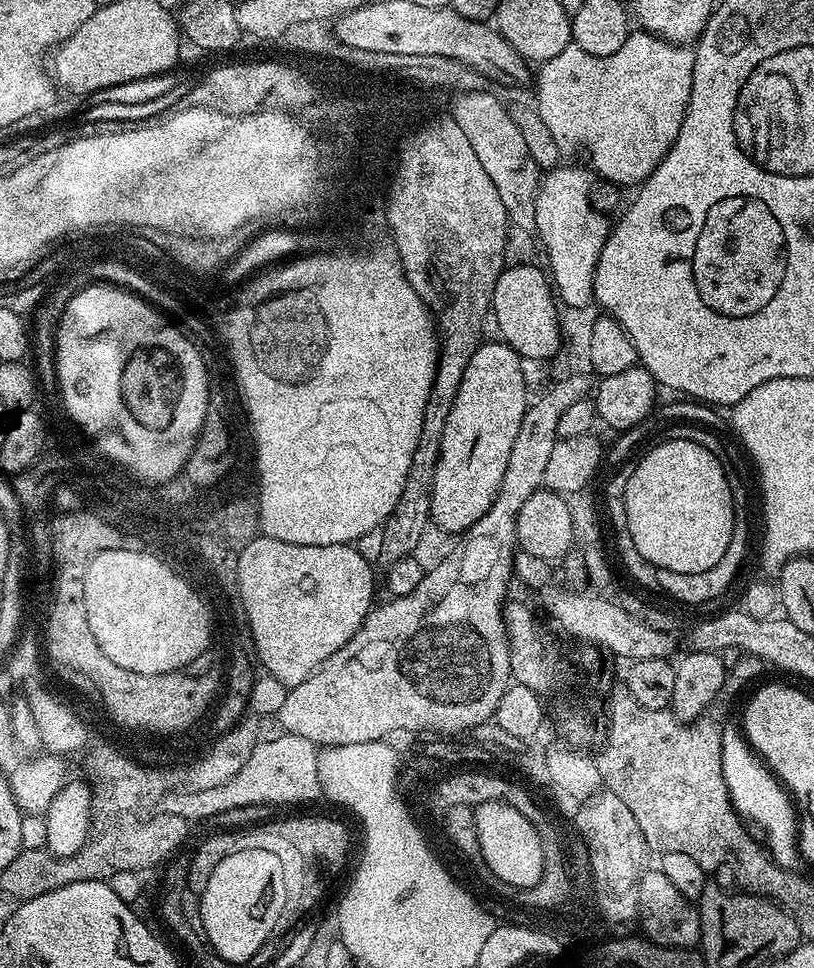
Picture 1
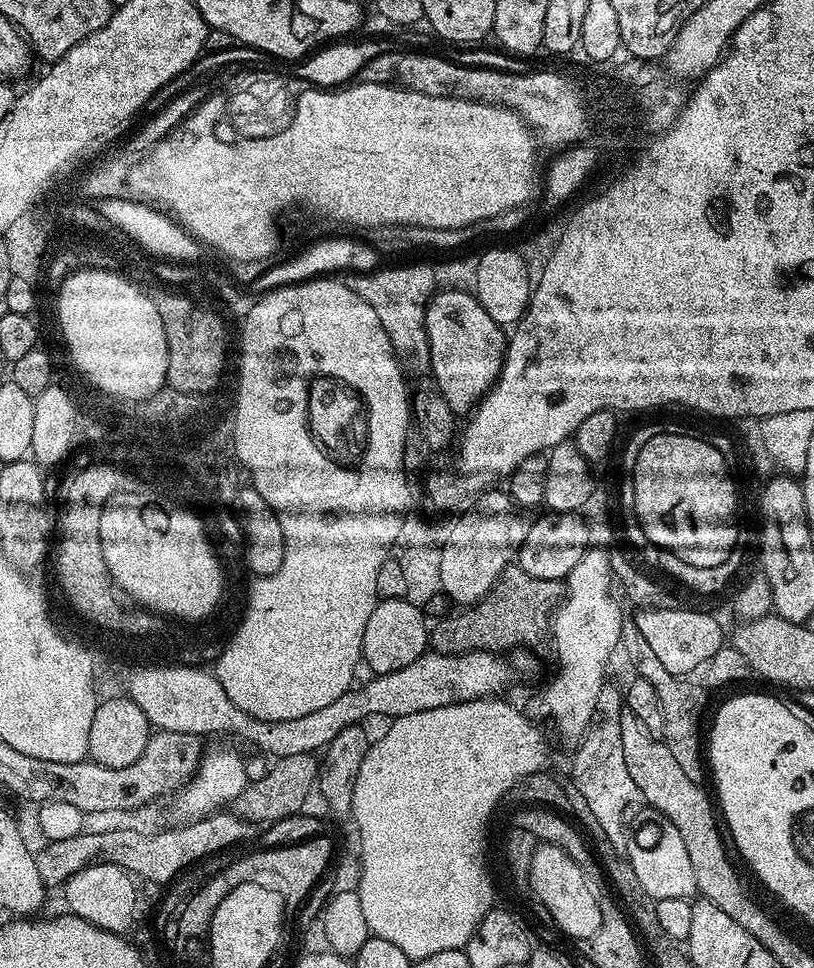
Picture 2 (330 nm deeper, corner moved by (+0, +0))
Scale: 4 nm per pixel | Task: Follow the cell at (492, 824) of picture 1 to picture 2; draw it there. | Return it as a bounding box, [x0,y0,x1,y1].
[529,843,604,942]

